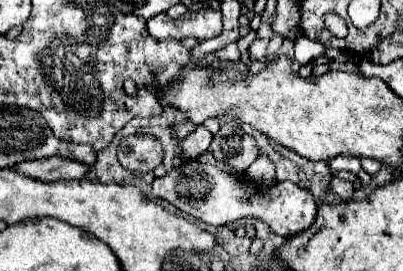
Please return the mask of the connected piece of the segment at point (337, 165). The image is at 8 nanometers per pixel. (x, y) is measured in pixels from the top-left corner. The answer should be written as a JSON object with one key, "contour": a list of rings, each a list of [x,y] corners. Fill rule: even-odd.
{"contour":[[[337,156],[337,158],[333,158],[333,160],[329,162],[329,168],[331,168],[333,172],[349,170],[349,172],[353,172],[353,174],[359,174],[361,162],[359,162],[359,158],[355,158],[355,156]]]}

